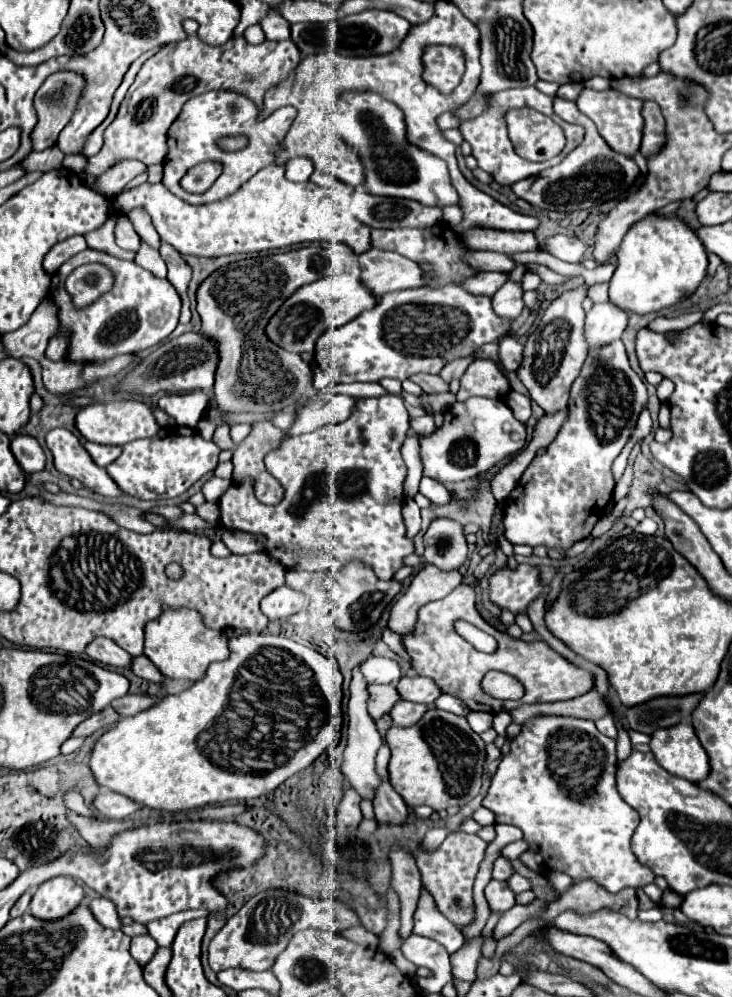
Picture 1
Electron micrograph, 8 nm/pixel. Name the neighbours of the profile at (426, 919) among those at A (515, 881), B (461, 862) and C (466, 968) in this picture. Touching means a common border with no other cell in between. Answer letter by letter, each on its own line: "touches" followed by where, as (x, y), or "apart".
A: apart
B: touches (438, 910)
C: touches (458, 948)

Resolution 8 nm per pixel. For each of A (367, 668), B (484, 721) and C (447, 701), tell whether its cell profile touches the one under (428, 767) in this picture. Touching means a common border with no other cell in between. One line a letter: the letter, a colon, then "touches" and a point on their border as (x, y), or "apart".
A: apart
B: touches (470, 727)
C: touches (450, 711)

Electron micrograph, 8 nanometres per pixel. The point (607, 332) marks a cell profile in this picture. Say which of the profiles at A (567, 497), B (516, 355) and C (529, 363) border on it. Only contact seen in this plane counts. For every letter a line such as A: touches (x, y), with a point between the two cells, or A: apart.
A: touches (606, 344)
B: apart
C: touches (583, 331)

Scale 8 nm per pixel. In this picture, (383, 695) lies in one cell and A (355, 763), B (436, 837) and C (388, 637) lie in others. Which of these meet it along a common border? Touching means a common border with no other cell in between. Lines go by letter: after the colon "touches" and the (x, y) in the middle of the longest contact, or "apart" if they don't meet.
A: touches (366, 705)
B: apart
C: apart

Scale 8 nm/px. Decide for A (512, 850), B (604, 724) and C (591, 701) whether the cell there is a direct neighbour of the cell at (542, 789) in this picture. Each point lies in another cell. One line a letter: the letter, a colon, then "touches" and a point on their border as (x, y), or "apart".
A: touches (526, 843)
B: touches (602, 733)
C: touches (559, 715)

